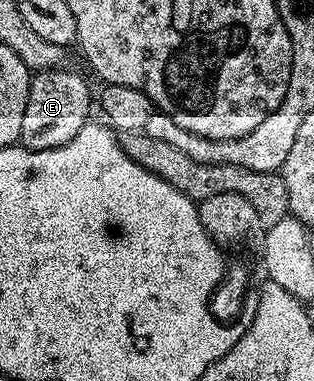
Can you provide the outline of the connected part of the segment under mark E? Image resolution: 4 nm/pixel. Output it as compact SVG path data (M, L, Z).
M67 66L56 67L52 71L38 71L32 76L30 97L26 101L26 114L22 116L22 133L19 146L31 151L58 149L74 141L78 129L90 121L88 102L94 95L88 92L88 83L76 71L68 71Z

